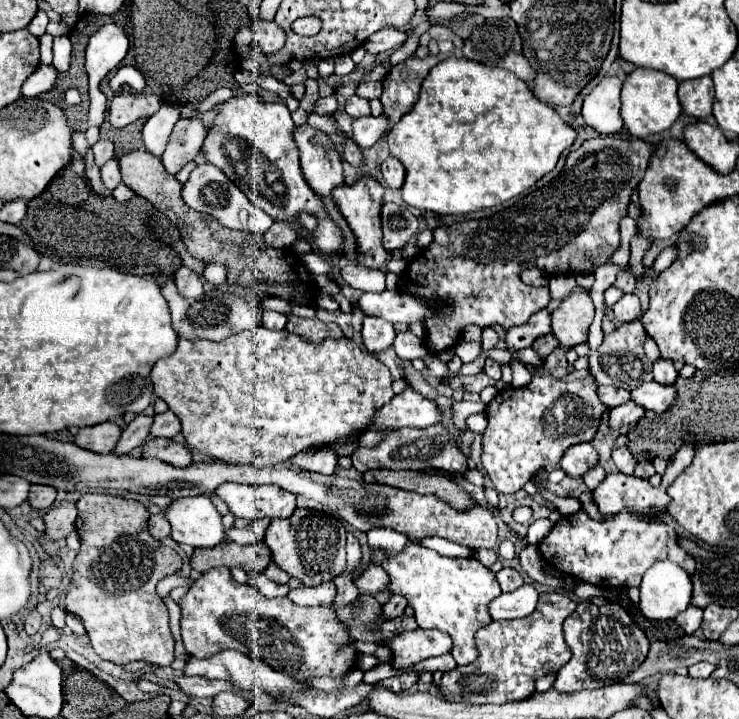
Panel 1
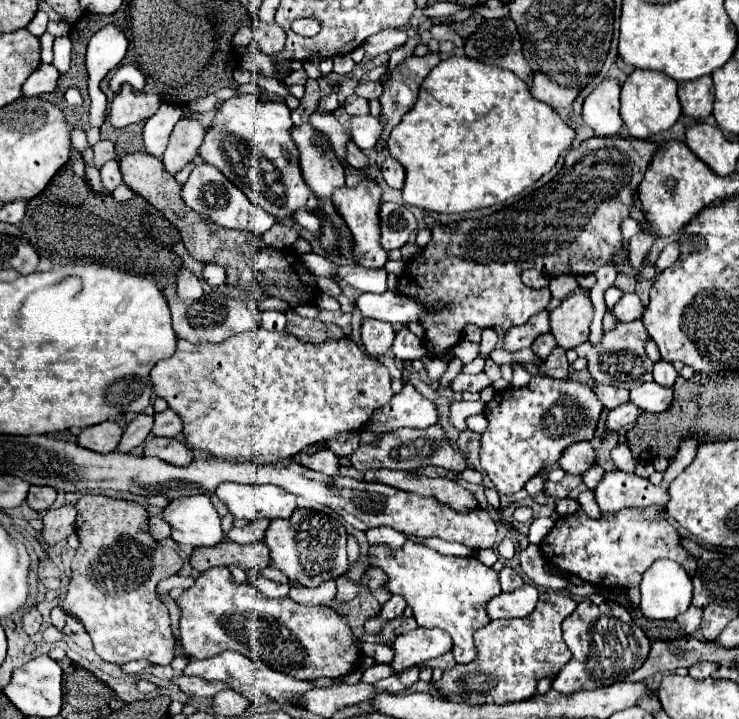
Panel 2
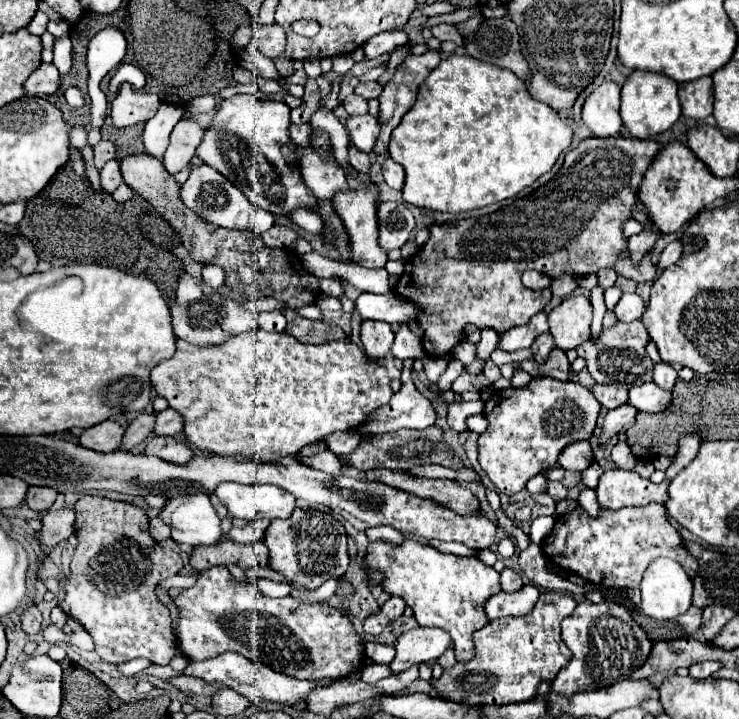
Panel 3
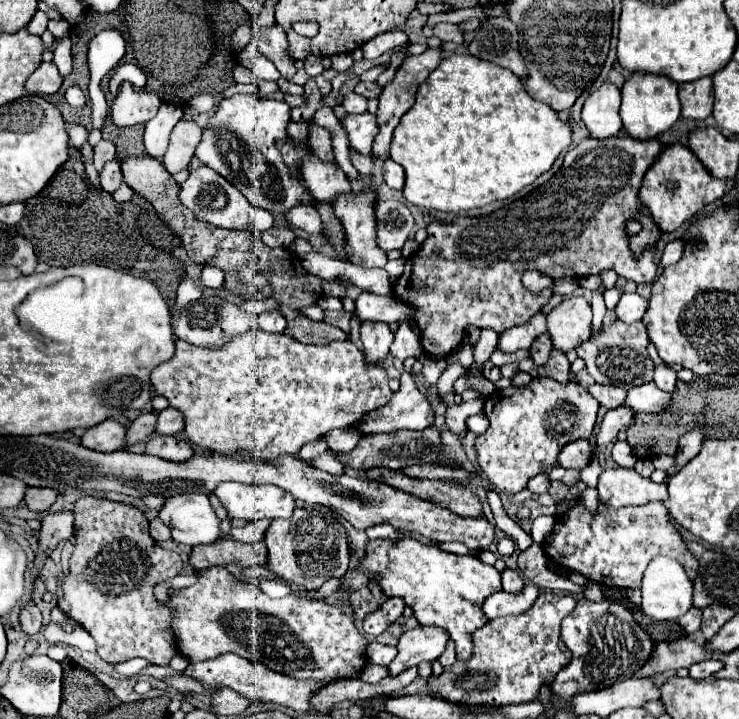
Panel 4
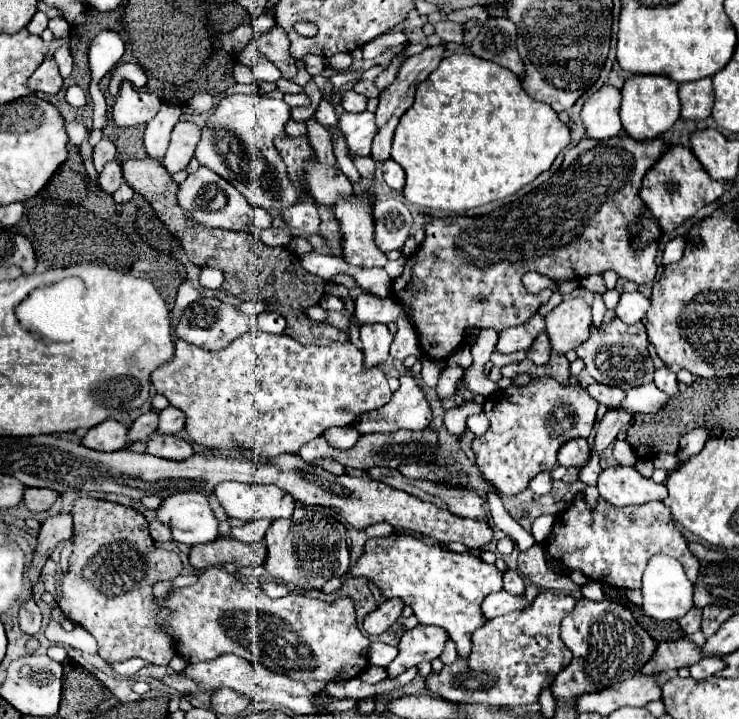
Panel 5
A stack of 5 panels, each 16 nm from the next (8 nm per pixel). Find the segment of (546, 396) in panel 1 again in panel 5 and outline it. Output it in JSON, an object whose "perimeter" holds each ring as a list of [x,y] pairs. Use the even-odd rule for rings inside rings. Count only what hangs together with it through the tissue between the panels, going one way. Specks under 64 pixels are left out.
{"perimeter":[[[534,378],[528,386],[508,386],[508,388],[498,388],[492,392],[486,402],[484,402],[484,414],[490,420],[490,428],[486,434],[474,440],[472,448],[476,452],[476,464],[480,472],[486,476],[486,480],[502,494],[518,494],[526,490],[528,482],[540,474],[540,472],[550,472],[556,466],[556,456],[560,448],[568,440],[576,438],[588,438],[594,422],[596,422],[596,410],[598,402],[588,394],[586,388],[578,384],[560,384],[554,378]]]}

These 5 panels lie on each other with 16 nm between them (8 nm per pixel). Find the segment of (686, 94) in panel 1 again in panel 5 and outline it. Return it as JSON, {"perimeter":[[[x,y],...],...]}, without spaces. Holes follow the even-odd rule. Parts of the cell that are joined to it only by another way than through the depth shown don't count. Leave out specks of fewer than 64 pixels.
{"perimeter":[[[712,78],[694,80],[688,84],[680,84],[678,96],[682,102],[682,118],[690,120],[704,120],[712,112],[714,104],[714,90],[712,90]]]}

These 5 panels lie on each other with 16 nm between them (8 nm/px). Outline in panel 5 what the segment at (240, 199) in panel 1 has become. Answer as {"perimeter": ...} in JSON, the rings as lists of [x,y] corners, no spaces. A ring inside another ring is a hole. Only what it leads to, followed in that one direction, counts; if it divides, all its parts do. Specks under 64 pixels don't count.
{"perimeter":[[[200,166],[196,172],[192,172],[178,188],[178,202],[182,208],[186,208],[192,214],[192,220],[208,226],[208,228],[224,228],[224,230],[246,230],[250,224],[258,228],[270,228],[272,216],[266,210],[258,210],[240,192],[222,176],[218,176],[214,170]]]}

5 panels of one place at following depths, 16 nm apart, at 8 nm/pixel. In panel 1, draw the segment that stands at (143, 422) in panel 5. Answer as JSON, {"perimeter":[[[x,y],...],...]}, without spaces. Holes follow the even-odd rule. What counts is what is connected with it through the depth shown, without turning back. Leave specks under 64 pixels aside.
{"perimeter":[[[136,416],[122,432],[118,444],[114,446],[114,454],[122,456],[122,454],[130,454],[136,446],[140,446],[146,438],[148,438],[148,430],[150,430],[150,424],[152,424],[152,418],[150,416]]]}

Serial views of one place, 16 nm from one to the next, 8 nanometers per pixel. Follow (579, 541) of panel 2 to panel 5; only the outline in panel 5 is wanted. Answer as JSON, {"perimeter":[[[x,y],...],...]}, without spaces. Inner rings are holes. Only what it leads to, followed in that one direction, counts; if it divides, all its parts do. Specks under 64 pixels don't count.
{"perimeter":[[[576,496],[574,504],[556,516],[552,534],[544,542],[544,550],[566,568],[580,570],[588,580],[618,588],[640,588],[642,572],[648,560],[656,554],[676,558],[684,566],[690,582],[696,582],[700,568],[662,502],[612,508],[610,504],[598,500],[596,510],[590,512],[584,500]]]}

